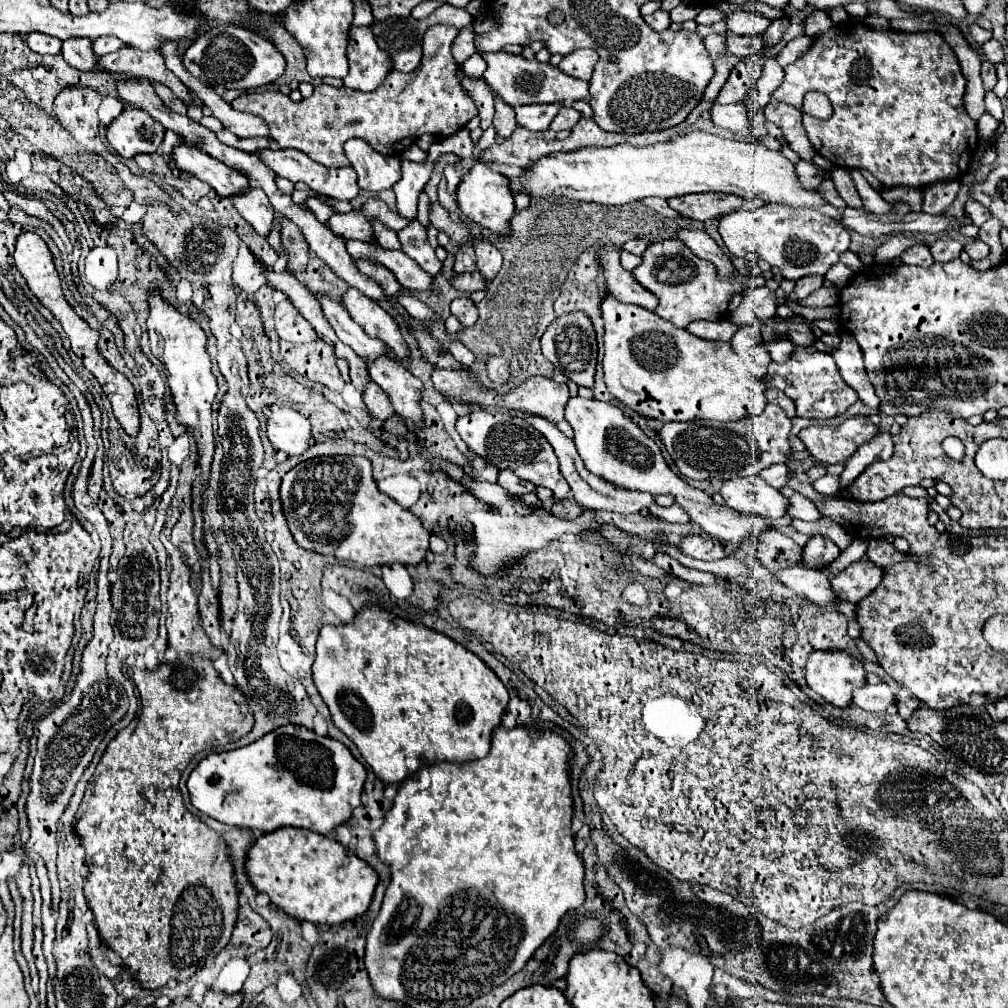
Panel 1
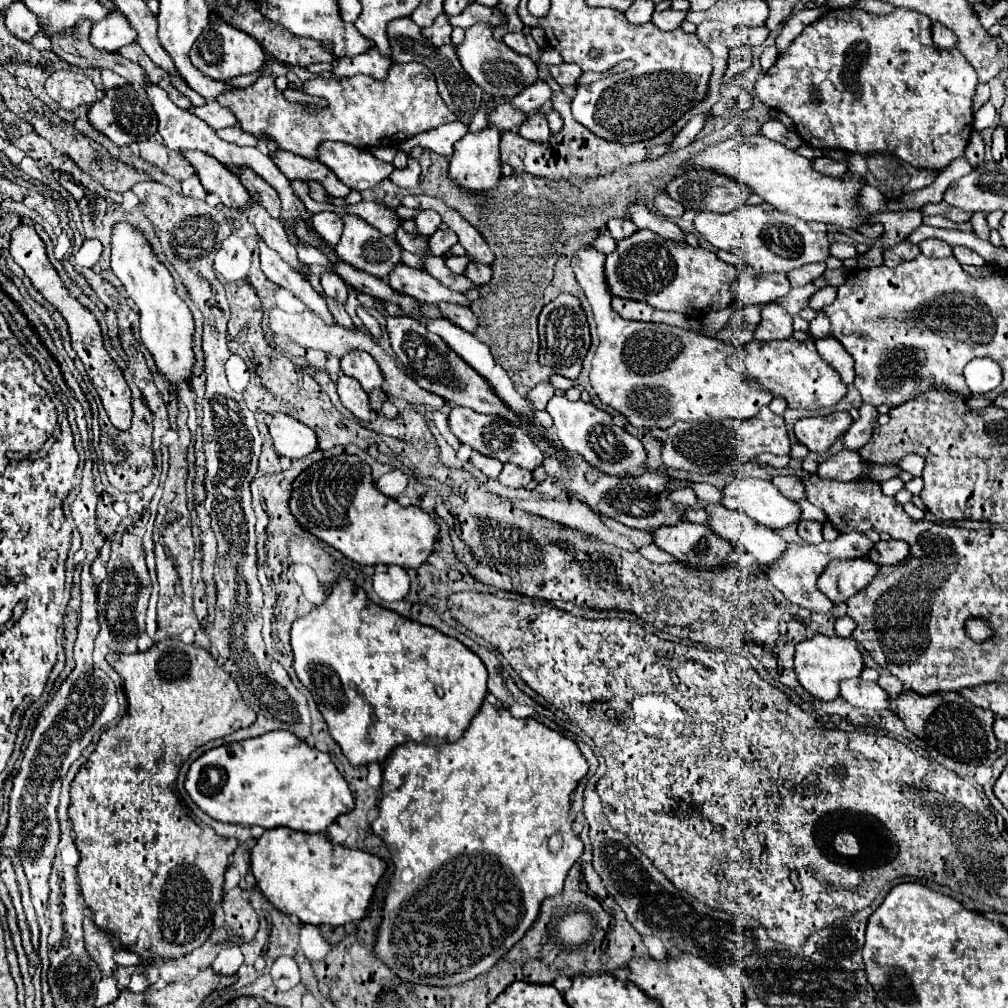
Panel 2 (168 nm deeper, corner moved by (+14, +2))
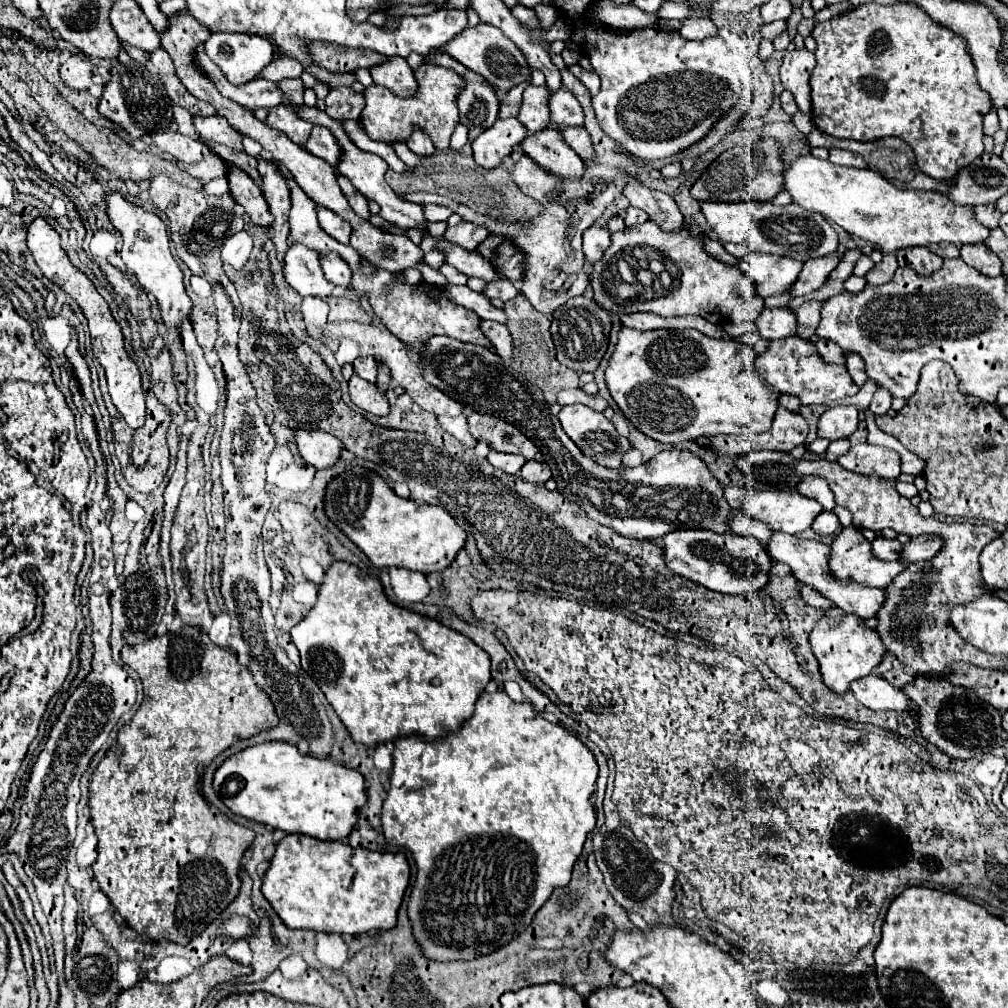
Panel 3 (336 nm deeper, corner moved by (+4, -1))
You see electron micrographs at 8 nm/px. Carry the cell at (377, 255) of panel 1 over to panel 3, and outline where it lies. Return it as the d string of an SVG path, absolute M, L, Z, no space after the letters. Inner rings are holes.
M446 285L446 291L448 291L448 299L452 303L458 303L458 305L464 305L472 311L476 311L482 319L490 319L490 321L498 321L498 323L508 323L508 317L502 309L494 307L490 303L490 299L486 299L484 295L472 291L470 287L458 287L458 285Z

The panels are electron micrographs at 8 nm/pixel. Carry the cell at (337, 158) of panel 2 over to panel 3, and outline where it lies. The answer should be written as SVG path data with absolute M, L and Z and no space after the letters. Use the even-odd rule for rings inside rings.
M312 127L310 139L306 139L304 149L308 149L312 155L328 161L332 167L336 167L340 159L340 147L336 143L336 137L326 127Z

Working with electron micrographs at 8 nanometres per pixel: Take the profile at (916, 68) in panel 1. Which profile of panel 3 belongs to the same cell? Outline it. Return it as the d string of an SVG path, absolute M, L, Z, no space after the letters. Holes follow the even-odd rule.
M870 1L818 23L812 37L818 43L814 53L816 67L810 79L812 121L820 131L856 141L876 141L890 135L900 137L914 149L918 167L934 179L950 179L958 169L982 155L982 119L992 109L990 97L978 87L976 67L966 41L948 27L934 23L918 5L906 1L878 5Z

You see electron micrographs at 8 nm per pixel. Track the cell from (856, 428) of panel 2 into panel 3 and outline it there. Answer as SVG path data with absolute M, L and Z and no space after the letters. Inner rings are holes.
M878 387L878 391L874 393L872 397L872 403L870 403L870 411L874 415L884 415L888 409L890 409L890 403L892 403L892 395L888 391L884 391L884 387Z

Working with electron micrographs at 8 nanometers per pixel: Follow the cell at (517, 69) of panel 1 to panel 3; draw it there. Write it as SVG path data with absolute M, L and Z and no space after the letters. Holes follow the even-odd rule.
M478 23L476 27L468 27L466 31L458 33L450 43L446 43L446 47L442 47L442 51L462 63L466 69L482 75L488 83L494 83L500 93L510 91L514 85L530 77L530 67L522 51L510 39L506 39L506 35L498 27L488 23Z

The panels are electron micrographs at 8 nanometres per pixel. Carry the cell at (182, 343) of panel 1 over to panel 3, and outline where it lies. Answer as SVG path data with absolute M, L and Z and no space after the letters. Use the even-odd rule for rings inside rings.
M108 191L106 211L108 211L108 217L110 217L112 225L116 227L116 231L120 231L120 235L124 239L122 259L124 259L126 267L130 271L134 271L136 277L138 277L138 283L158 299L164 325L180 329L182 327L182 317L190 317L192 303L190 303L190 297L184 291L182 271L180 271L178 263L174 261L174 257L170 253L168 229L164 225L164 221L156 213L144 211L142 207L130 203L118 191Z

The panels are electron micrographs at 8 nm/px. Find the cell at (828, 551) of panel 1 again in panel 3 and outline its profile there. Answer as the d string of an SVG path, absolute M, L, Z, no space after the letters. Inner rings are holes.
M822 511L814 523L812 523L812 529L818 533L818 535L834 535L840 531L840 521L838 517L832 513L832 511Z

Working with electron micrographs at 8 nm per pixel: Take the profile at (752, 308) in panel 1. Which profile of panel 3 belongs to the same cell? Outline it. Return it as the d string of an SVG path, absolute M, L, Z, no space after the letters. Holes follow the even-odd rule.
M748 253L740 261L740 269L754 281L758 295L770 297L774 293L784 293L802 269L796 259L782 259L782 255L758 255Z

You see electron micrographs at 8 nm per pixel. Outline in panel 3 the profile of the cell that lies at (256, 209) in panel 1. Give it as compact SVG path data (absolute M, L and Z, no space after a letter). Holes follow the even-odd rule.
M294 243L290 255L284 255L284 277L302 297L328 297L334 289L334 285L322 275L318 253L302 247L300 243Z

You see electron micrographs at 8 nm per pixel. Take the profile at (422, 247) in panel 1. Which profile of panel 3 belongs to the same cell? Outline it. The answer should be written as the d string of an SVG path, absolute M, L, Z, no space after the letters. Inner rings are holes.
M498 279L498 281L494 281L494 283L488 283L488 285L486 285L486 291L484 291L484 295L486 295L488 299L500 297L502 301L510 301L510 299L514 299L518 293L520 293L520 291L518 291L508 279Z

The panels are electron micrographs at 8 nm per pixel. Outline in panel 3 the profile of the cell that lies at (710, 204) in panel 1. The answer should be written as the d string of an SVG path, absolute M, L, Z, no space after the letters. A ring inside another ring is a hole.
M762 137L756 145L738 145L724 151L710 167L700 175L696 185L690 189L692 197L698 201L772 201L784 187L784 163L782 163L784 147L774 137Z

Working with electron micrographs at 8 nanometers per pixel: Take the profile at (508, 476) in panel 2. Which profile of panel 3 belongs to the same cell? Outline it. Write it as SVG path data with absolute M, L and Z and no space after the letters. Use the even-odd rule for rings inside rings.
M530 459L530 461L524 463L520 475L522 475L524 481L530 481L530 483L546 483L552 477L550 467L546 463L538 463L534 459Z

